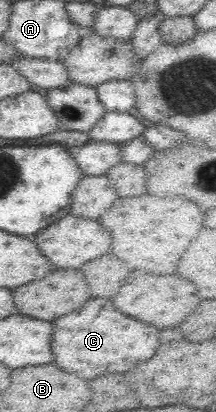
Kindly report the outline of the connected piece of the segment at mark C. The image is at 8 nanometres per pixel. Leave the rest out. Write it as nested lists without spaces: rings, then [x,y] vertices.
[[[94,298],[88,300],[82,308],[66,314],[54,322],[52,328],[52,352],[56,356],[56,364],[70,372],[86,374],[86,378],[96,378],[104,372],[128,372],[136,364],[146,362],[154,356],[160,340],[160,330],[142,324],[116,310],[112,300]]]

